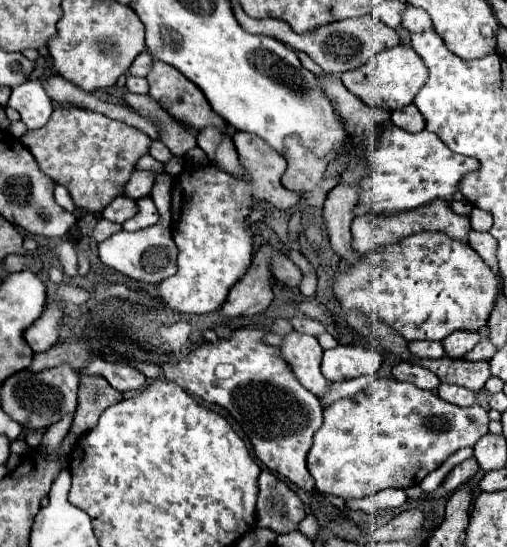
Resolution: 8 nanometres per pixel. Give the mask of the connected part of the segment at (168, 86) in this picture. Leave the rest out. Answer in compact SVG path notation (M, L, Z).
M154 61L150 73L148 73L148 83L150 83L150 97L154 97L164 109L168 109L168 113L180 121L180 123L188 123L192 125L196 131L200 131L202 127L208 125L216 125L222 127L224 131L230 133L230 127L224 123L224 119L220 115L216 115L206 99L206 95L200 91L200 87L196 87L190 79L186 79L184 75L180 75L172 65L164 63L164 61Z

